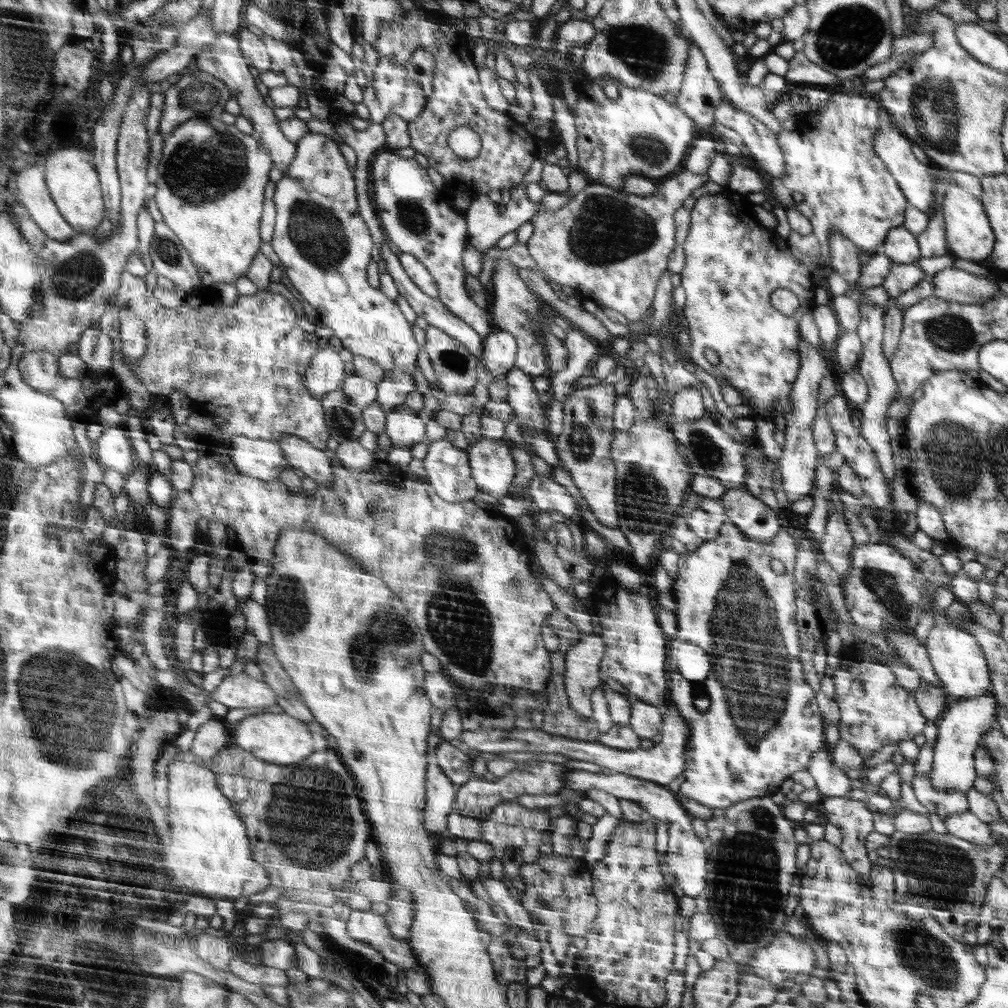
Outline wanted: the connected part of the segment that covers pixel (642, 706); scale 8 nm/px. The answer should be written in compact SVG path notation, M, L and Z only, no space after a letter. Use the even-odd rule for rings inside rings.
M635 700L628 723L641 739L651 739L663 728L663 715L663 709Z

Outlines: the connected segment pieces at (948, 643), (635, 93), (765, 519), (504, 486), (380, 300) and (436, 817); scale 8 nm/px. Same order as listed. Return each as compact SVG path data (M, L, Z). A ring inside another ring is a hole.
M937 619L928 634L925 646L931 662L934 664L935 673L943 684L943 690L946 691L946 705L952 704L960 698L982 696L992 690L985 653L974 636L958 630L945 619Z
M608 76L587 79L589 81L575 82L574 90L578 93L578 104L571 113L577 132L578 168L586 174L589 183L600 183L621 190L624 189L625 180L629 176L658 180L676 174L682 160L686 158L690 142L694 140L695 120L684 114L679 107L667 102L662 95L624 86L617 79ZM608 83L613 83L618 88L618 99L608 99L605 95L603 88Z
M744 488L725 489L720 497L726 516L748 538L771 546L776 533L781 529L778 516L772 509Z
M480 439L467 449L471 477L479 490L502 498L508 492L516 464L503 439Z
M309 131L296 143L296 157L292 165L274 185L276 214L271 245L294 288L318 312L320 324L332 328L343 348L354 355L371 358L384 371L400 369L413 375L418 368L418 344L412 336L412 326L400 308L383 292L372 288L366 280L366 266L372 256L372 238L370 230L358 214L354 176L344 156L340 154L340 148L323 133Z
M432 765L427 774L427 810L425 827L436 832L447 830L447 816L452 811L454 798L458 796L456 786L440 765Z

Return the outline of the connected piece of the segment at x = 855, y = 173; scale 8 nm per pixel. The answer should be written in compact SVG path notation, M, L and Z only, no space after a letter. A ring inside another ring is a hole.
M832 89L832 96L826 102L824 110L821 110L821 124L811 129L799 128L788 132L785 129L777 135L777 143L784 156L785 175L783 178L772 178L770 180L770 192L768 199L775 206L782 206L784 210L788 207L797 208L798 212L806 216L813 227L813 234L819 240L821 246L821 262L816 269L816 284L826 277L832 270L830 237L832 232L838 232L842 236L854 241L858 248L864 252L876 252L883 244L893 229L903 226L907 197L900 190L898 180L887 169L887 166L876 156L872 143L875 142L880 128L879 120L882 118L882 110L876 100L876 96L860 94L848 96L840 94ZM794 192L802 194L803 200L796 202Z

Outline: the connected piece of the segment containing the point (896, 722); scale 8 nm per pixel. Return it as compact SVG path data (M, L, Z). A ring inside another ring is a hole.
M860 651L860 655L856 659L848 659L842 656L840 667L834 671L831 679L836 687L836 694L833 698L841 712L837 724L840 736L846 742L849 742L860 753L862 758L869 759L882 746L898 743L898 740L910 740L912 736L922 734L922 730L926 726L924 715L916 706L914 696L896 682L894 674L888 668L888 664L881 664L874 656Z

